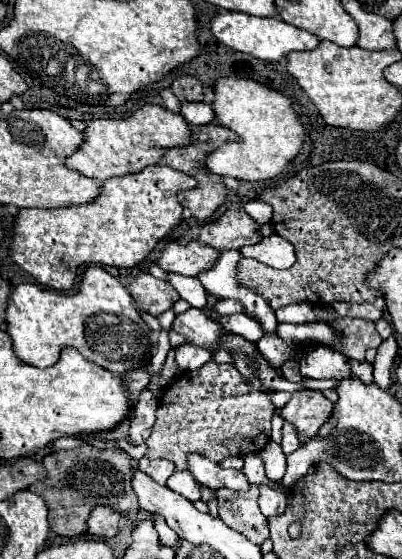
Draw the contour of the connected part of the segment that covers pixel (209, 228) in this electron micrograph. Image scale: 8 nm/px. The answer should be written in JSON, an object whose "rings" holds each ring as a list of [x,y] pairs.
{"rings":[[[228,208],[220,218],[208,220],[202,226],[188,228],[182,236],[176,238],[176,242],[186,244],[190,240],[200,240],[216,250],[240,250],[246,244],[260,242],[260,236],[256,236],[256,228],[258,224],[244,210]]]}

